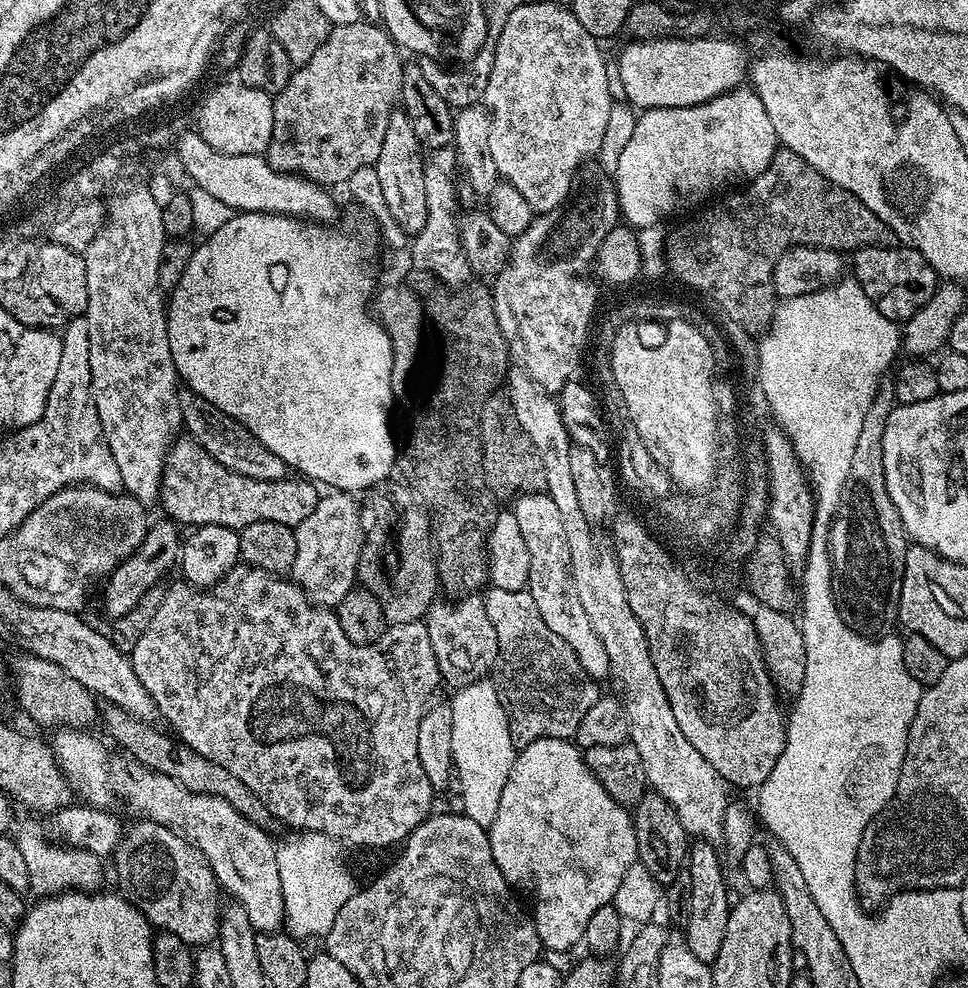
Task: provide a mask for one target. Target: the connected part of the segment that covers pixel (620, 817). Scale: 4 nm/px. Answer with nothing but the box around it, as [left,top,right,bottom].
[487,738,637,952]

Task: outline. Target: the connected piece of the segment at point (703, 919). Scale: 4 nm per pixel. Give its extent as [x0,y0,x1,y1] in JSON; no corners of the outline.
[682,839,730,965]

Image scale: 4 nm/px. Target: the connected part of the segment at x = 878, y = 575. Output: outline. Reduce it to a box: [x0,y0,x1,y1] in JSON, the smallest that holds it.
[828,374,910,638]

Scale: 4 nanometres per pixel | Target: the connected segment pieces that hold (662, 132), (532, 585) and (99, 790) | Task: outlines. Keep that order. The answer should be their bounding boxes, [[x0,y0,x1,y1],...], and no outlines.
[[614,86,778,230],[514,492,610,682],[50,728,285,933]]

